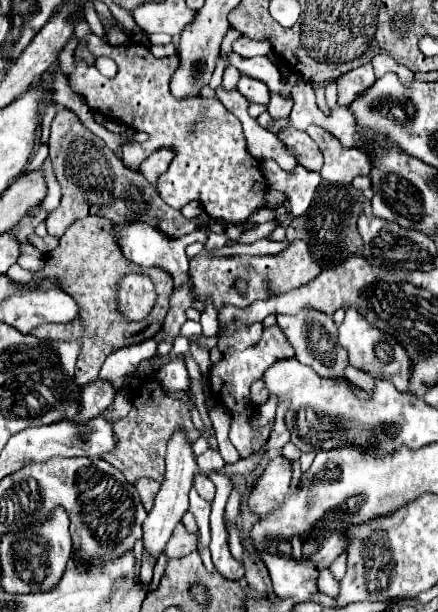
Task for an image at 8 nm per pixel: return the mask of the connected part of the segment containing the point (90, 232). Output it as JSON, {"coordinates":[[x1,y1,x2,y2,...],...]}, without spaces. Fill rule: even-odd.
{"coordinates":[[86,216,76,220,74,224,68,226,64,236,60,238,60,244,56,250,48,252,46,258,46,268,42,272,36,272,38,278,46,276,56,276,62,280,64,292,72,294,84,310,80,312,80,318,76,322,60,324,60,326,40,326,32,334,38,338,52,338,52,340,78,340,80,344,80,364,76,368,76,382,88,384,98,378,98,372,106,360,106,356,118,348,144,342,146,338,152,338,160,328,166,318,168,306,170,306,170,294,174,290,174,280,170,272,164,268,144,268,134,262,130,262,120,244,118,244,118,232,116,228,128,226,130,222,124,224,114,224,108,218,102,216],[128,274,146,274,156,286,156,306,150,310,150,314,144,320,132,322,128,320,120,310,118,310,118,284,124,276]]}

